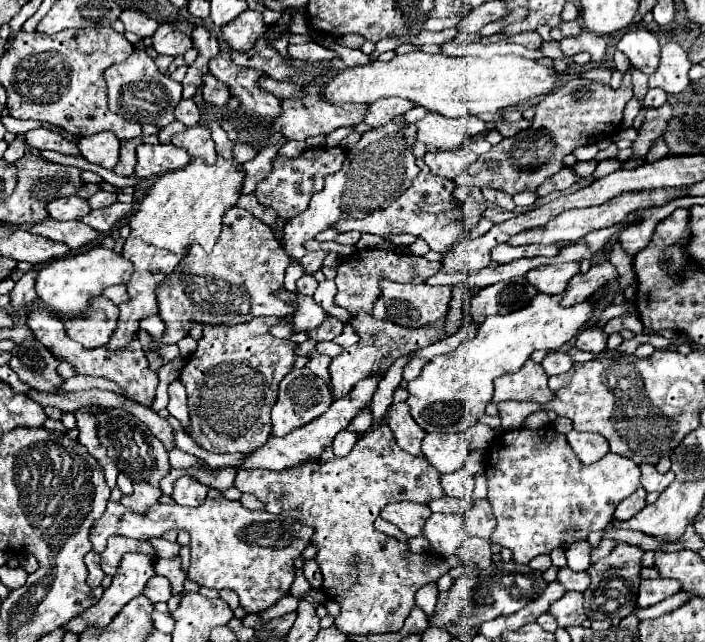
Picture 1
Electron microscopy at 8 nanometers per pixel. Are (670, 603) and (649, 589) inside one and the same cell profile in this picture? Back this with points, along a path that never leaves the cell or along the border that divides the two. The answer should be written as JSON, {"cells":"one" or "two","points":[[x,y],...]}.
{"cells":"two","points":[[637,608],[649,608],[680,592]]}

